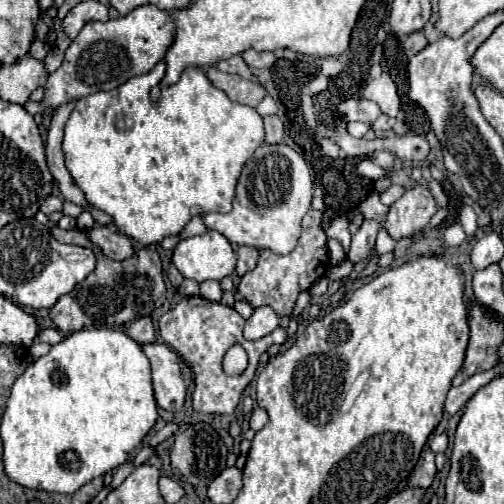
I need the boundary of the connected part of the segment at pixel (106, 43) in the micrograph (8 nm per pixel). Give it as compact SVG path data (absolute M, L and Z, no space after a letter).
M142 5L124 17L108 19L106 23L90 21L82 27L76 39L64 53L62 65L50 73L44 85L44 99L40 103L26 103L24 107L36 115L44 111L54 111L62 103L78 101L86 95L98 91L112 91L126 83L128 79L148 73L160 59L164 59L168 47L174 39L174 23L168 11L160 11L152 5Z

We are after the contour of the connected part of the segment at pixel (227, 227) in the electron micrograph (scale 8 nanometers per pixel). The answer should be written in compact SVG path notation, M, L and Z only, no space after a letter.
M262 143L244 165L232 211L224 215L208 213L204 215L204 223L208 229L220 231L234 245L256 247L258 251L270 249L272 253L288 255L300 237L300 225L310 203L312 177L306 159L284 143Z

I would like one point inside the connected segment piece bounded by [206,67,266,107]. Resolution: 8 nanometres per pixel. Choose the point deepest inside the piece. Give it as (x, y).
(241, 90)

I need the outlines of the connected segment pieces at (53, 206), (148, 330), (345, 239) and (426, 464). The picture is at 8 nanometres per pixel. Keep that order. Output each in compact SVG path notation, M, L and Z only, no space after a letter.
M50 195L50 197L44 201L44 205L40 207L40 211L42 211L42 213L46 213L46 215L50 215L50 213L54 213L54 211L62 211L62 203L64 203L64 199L62 199L62 197Z
M140 317L140 319L134 319L128 327L128 335L144 345L144 343L154 343L154 325L152 325L152 319L150 317Z
M334 219L332 225L326 229L326 235L330 239L338 239L344 247L345 256L348 254L348 249L350 249L350 231L348 231L348 219Z
M426 451L420 465L414 469L414 475L412 475L412 481L410 481L410 487L424 487L428 489L434 481L434 475L436 475L436 463L434 463L434 453L432 451Z

